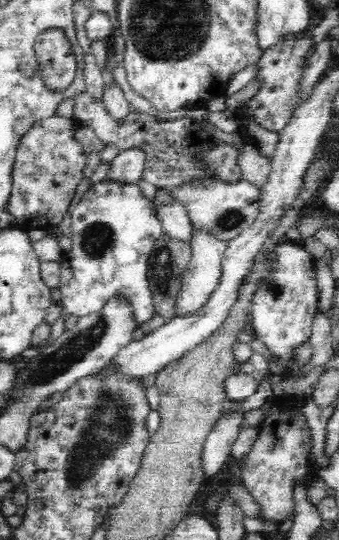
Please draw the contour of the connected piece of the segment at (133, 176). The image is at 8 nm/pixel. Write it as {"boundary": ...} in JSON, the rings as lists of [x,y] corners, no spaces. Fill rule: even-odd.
{"boundary":[[[121,151],[120,154],[109,162],[109,170],[105,182],[115,182],[116,184],[136,184],[143,179],[144,161],[146,158],[139,151]]]}

